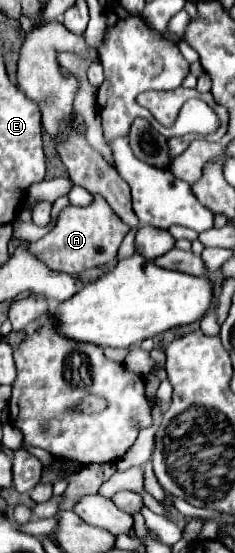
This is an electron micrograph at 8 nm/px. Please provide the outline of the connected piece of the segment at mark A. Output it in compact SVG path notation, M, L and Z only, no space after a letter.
M95 194L93 202L89 206L67 206L59 212L57 226L51 234L29 246L31 254L37 256L43 264L47 264L51 270L61 270L67 274L79 276L87 268L103 266L111 260L115 260L119 244L123 242L125 234L129 232L127 224L121 224L119 216L113 214L109 204Z

